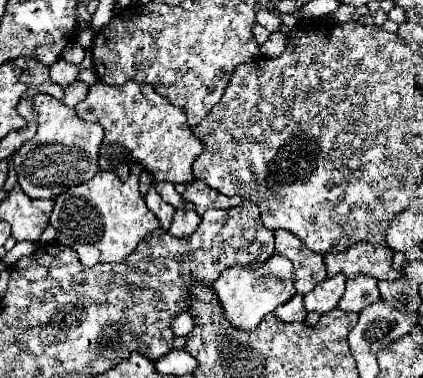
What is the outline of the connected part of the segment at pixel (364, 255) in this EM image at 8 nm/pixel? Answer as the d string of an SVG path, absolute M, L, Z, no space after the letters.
M360 241L340 253L334 251L324 255L324 263L326 263L328 277L336 273L344 273L346 277L366 273L376 279L392 281L400 277L400 271L392 267L392 255L394 251L386 243L380 247L374 247L366 241Z

